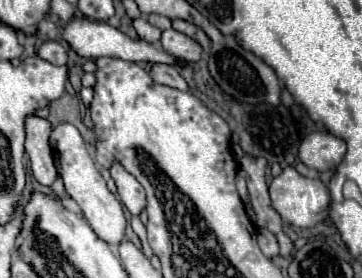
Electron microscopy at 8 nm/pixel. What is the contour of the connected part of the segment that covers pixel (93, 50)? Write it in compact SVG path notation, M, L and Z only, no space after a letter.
M72 18L72 22L68 22L64 26L64 40L72 46L74 52L78 52L84 58L100 58L100 56L114 56L120 60L128 60L128 62L162 62L162 64L172 64L176 58L170 56L168 52L162 52L160 46L148 44L144 40L132 40L126 34L122 34L118 28L106 24L106 22L94 22L88 18Z

